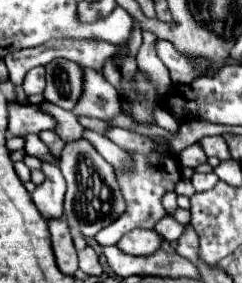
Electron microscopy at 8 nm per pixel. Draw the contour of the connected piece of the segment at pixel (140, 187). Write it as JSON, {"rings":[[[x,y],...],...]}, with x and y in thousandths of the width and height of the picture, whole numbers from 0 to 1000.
{"rings":[[[645,491],[686,534],[678,541],[628,541],[628,548],[545,548],[562,590],[545,611],[496,611],[479,604],[488,618],[488,640],[496,640],[496,668],[512,668],[512,703],[529,710],[529,739],[512,753],[512,767],[488,767],[463,795],[446,795],[446,809],[421,809],[405,830],[397,830],[397,852],[430,873],[430,866],[479,866],[496,852],[504,830],[521,830],[529,816],[579,802],[579,809],[628,809],[645,795],[653,774],[669,774],[686,760],[661,703],[678,682],[711,675],[719,654],[736,647],[744,633],[744,597],[736,597],[736,569],[727,569],[727,548],[694,527],[694,512],[669,498],[669,491]]]}

